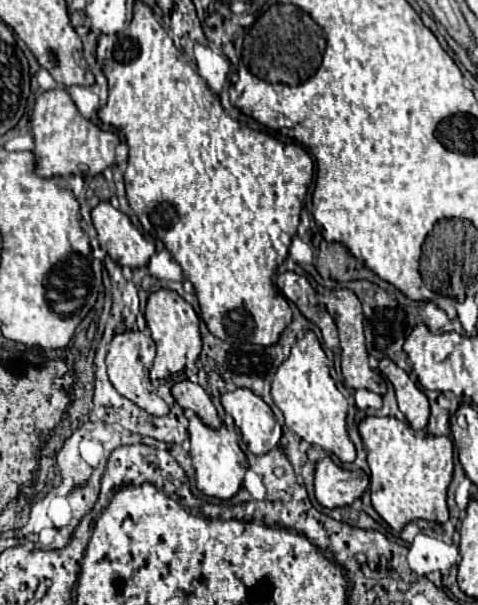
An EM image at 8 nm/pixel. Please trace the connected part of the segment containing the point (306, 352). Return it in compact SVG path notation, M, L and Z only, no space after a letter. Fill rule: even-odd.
M305 332L305 336L299 338L291 348L289 358L277 368L271 382L271 396L277 408L283 412L285 426L291 432L307 440L309 444L317 444L325 452L335 454L341 462L355 460L356 449L347 436L347 426L345 426L347 400L337 390L329 374L327 356L313 332Z

